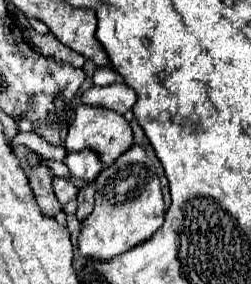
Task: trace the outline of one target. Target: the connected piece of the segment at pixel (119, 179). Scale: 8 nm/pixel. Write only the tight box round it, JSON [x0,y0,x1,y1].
[79,146,165,260]

